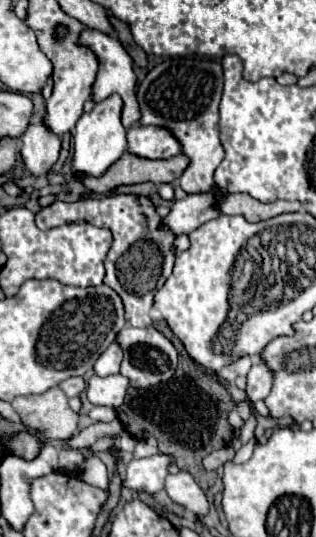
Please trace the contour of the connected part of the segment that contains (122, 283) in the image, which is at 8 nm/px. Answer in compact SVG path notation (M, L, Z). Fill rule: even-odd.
M125 194L125 196L105 196L101 200L83 200L75 204L65 204L57 200L49 208L43 208L37 212L37 226L41 230L49 230L55 226L63 226L67 222L85 220L93 226L103 226L113 232L113 246L105 260L105 284L113 288L125 306L125 320L131 326L151 326L151 306L153 296L157 288L171 276L175 254L171 250L171 244L175 236L169 236L169 232L161 232L157 224L161 224L161 216L155 212L153 204L145 196Z

